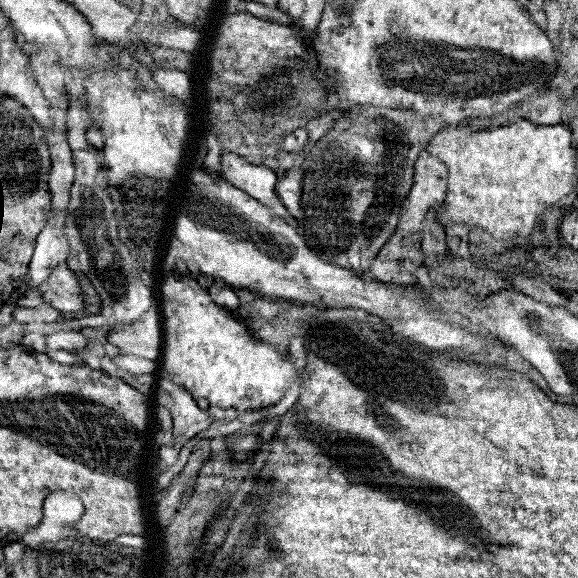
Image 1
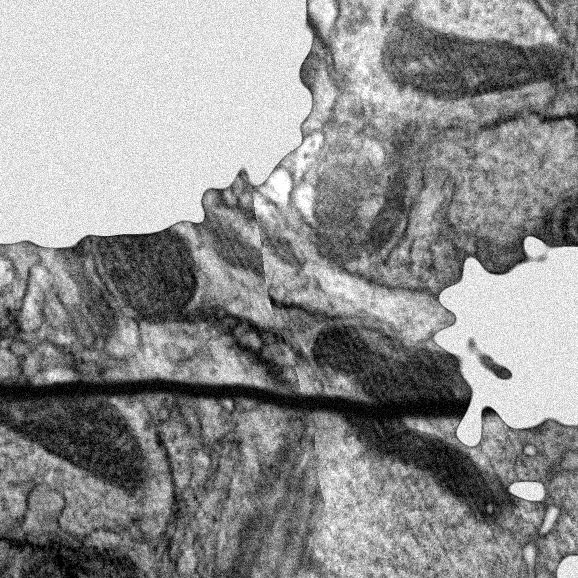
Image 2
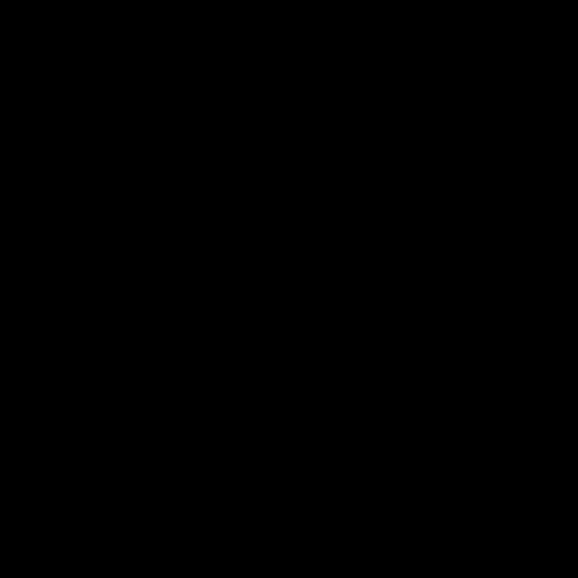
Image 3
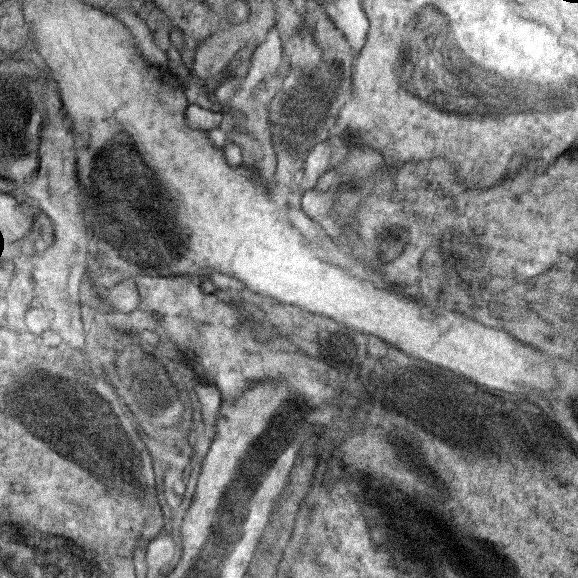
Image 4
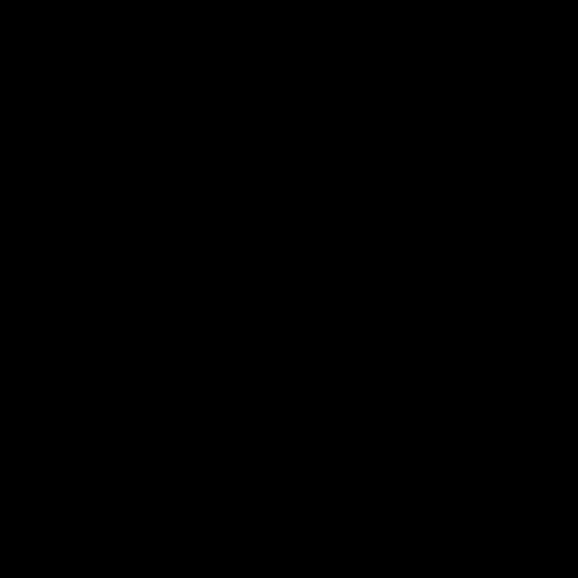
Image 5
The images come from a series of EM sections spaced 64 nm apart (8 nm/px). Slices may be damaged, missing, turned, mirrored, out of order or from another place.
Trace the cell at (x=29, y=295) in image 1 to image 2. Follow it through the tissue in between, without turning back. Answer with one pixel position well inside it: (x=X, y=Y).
(x=35, y=339)

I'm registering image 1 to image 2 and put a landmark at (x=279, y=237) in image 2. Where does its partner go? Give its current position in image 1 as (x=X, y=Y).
(x=263, y=232)

